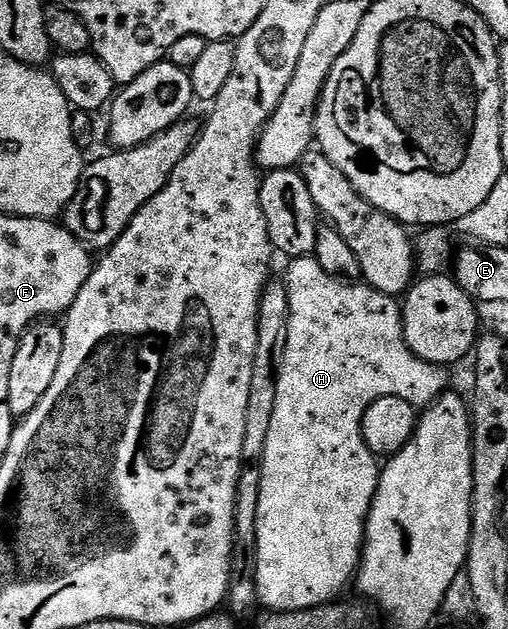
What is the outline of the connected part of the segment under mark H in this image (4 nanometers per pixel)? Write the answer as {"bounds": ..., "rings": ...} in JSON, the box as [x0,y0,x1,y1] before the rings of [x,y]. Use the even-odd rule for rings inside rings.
{"bounds":[254,256,449,612],"rings":[[[309,256],[307,258],[293,258],[287,263],[288,265],[288,278],[286,277],[286,285],[288,288],[288,300],[290,302],[289,320],[288,320],[288,339],[286,340],[286,352],[284,353],[284,359],[280,361],[280,375],[276,377],[276,387],[278,388],[278,396],[274,400],[274,416],[270,420],[270,432],[266,436],[266,448],[264,449],[264,455],[262,460],[258,463],[260,468],[260,495],[258,496],[258,520],[256,521],[256,556],[254,559],[254,577],[256,579],[256,597],[259,605],[263,607],[265,611],[281,610],[282,612],[298,612],[302,608],[314,608],[315,606],[321,606],[327,602],[333,601],[337,597],[336,594],[344,585],[351,583],[356,577],[356,571],[360,569],[360,553],[364,551],[364,529],[368,523],[368,513],[372,507],[372,501],[376,495],[376,489],[378,488],[378,480],[380,479],[381,467],[378,465],[377,455],[373,454],[372,450],[366,443],[364,443],[364,437],[362,436],[362,420],[364,414],[370,408],[370,404],[374,404],[379,398],[401,398],[407,402],[415,404],[420,408],[427,408],[445,393],[449,389],[448,386],[448,373],[449,371],[443,366],[436,366],[432,362],[422,360],[418,356],[414,356],[414,352],[410,352],[410,348],[406,344],[404,339],[404,316],[402,313],[402,306],[399,301],[393,295],[383,294],[378,292],[372,286],[367,284],[357,284],[352,280],[345,280],[342,278],[335,278],[330,276],[326,272],[322,272],[322,268],[316,262],[315,257]]]}

